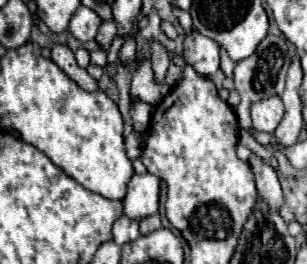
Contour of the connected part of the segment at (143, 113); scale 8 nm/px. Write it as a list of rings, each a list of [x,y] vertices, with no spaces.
[[[140,101],[140,105],[132,105],[132,121],[134,121],[134,127],[136,129],[148,129],[148,123],[150,123],[150,113],[152,113],[152,107],[150,105],[144,105]]]

